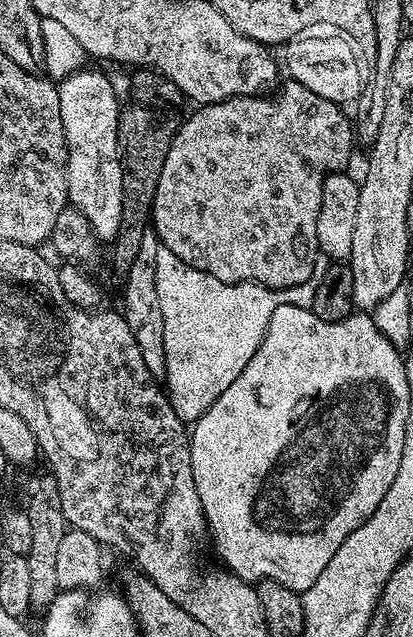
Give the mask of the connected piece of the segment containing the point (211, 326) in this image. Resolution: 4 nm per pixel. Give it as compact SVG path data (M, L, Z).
M163 245L157 246L154 273L158 281L158 301L162 305L162 329L164 330L164 356L166 357L166 391L168 400L177 417L186 425L195 424L201 419L230 389L230 384L238 378L238 373L246 369L246 361L254 357L258 345L262 345L262 337L270 325L270 317L278 305L298 305L300 308L310 309L314 301L315 290L319 282L331 267L332 261L323 252L317 252L313 273L301 285L290 286L282 290L272 290L260 283L223 283L218 277L210 277L190 265L186 265L170 249Z

